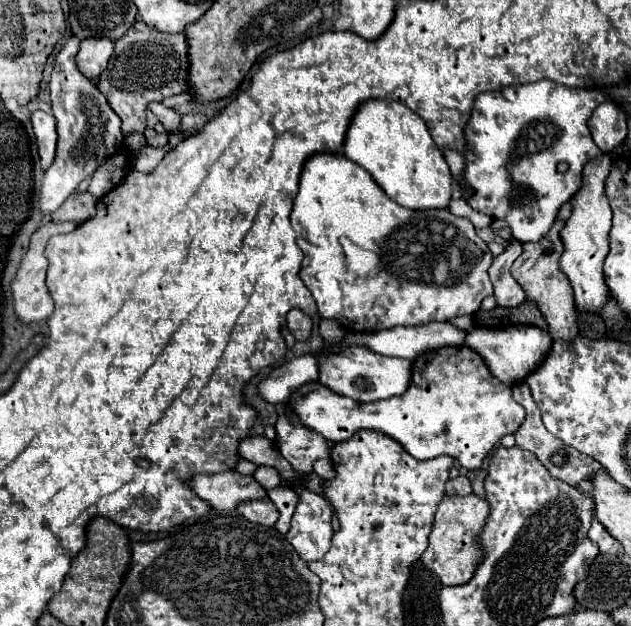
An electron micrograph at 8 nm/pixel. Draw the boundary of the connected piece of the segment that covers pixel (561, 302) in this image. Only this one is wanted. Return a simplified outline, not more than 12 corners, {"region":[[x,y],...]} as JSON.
{"region":[[555,221],[543,239],[523,243],[511,275],[537,301],[549,335],[579,335],[573,289],[559,271]]}

